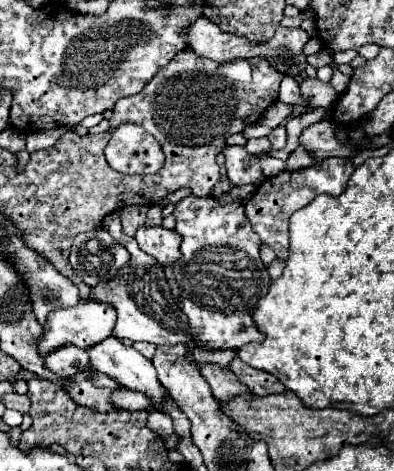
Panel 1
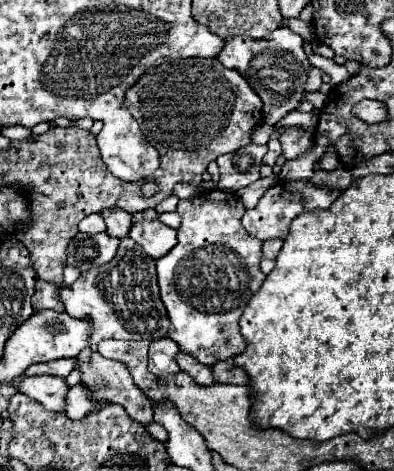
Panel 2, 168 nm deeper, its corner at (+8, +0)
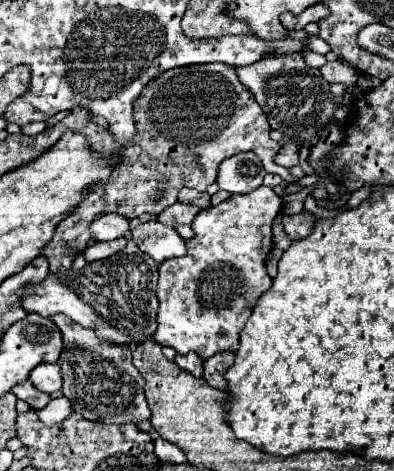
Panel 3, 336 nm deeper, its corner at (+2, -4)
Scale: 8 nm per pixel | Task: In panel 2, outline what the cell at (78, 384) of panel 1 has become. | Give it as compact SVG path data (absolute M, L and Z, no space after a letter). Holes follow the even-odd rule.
M26 376L20 384L18 390L40 402L46 410L52 412L64 412L66 406L66 394L68 394L68 384L64 378L52 378L52 376Z

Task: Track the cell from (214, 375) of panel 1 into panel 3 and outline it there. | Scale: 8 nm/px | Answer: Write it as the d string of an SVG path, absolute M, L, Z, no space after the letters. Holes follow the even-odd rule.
M194 352L184 354L184 356L180 356L180 354L178 354L178 356L174 358L174 362L176 362L182 370L190 372L192 376L202 378L202 358L198 358L198 354L194 354Z

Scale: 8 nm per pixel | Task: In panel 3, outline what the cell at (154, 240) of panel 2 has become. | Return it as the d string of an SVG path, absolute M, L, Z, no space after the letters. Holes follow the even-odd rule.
M158 220L134 228L132 240L158 264L168 258L178 258L186 254L186 242L182 240L182 236L172 226L164 226Z

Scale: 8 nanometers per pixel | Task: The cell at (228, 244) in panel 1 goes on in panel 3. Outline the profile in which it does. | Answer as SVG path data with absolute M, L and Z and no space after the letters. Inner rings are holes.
M260 186L258 190L232 196L230 200L222 202L220 206L202 210L192 228L196 236L188 240L186 248L188 254L182 258L170 258L160 264L158 268L158 328L154 332L154 342L160 346L170 346L178 354L196 352L200 358L210 358L222 350L236 350L240 330L244 328L248 316L260 294L264 294L272 286L272 278L266 272L266 258L272 250L272 220L282 210L282 198L268 186ZM204 258L224 258L222 268L204 268Z

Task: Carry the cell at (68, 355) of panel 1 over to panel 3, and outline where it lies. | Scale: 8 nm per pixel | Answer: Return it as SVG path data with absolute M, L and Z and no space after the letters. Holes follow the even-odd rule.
M38 364L32 372L30 372L30 382L46 392L46 394L54 394L62 388L62 376L60 376L60 366L58 364Z

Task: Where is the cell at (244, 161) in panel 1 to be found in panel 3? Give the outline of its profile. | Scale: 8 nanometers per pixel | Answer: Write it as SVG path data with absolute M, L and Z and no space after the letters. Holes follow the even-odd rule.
M242 152L220 164L218 188L228 194L248 194L262 186L266 170L254 152Z

